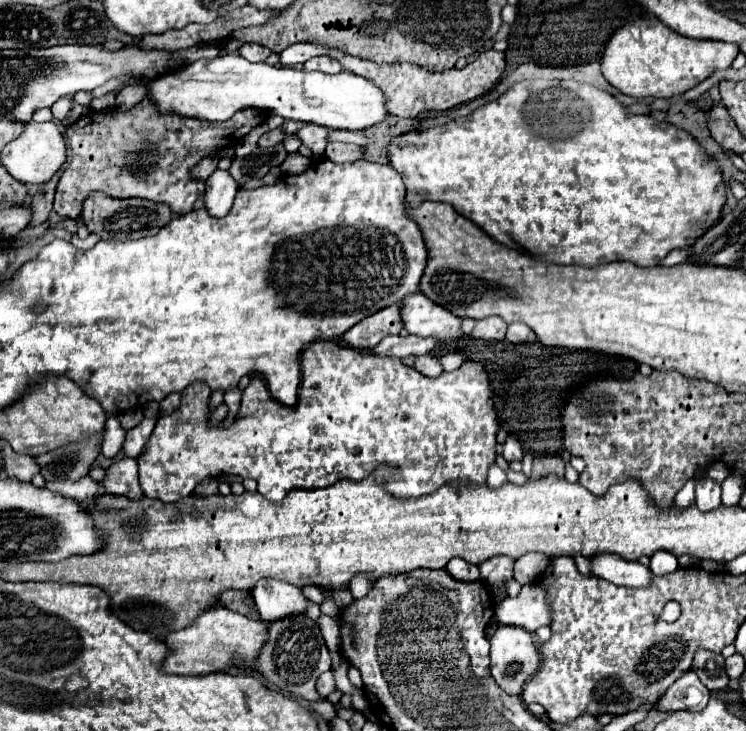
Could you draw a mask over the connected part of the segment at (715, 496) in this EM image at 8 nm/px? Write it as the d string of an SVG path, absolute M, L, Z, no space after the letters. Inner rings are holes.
M708 476L696 480L696 508L710 512L720 506L720 484L714 484Z

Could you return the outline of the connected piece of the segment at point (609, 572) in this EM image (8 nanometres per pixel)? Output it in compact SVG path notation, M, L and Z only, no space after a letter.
M600 552L598 556L590 558L590 570L594 576L604 578L618 586L648 586L652 580L650 568L642 566L640 562L628 562L620 556Z

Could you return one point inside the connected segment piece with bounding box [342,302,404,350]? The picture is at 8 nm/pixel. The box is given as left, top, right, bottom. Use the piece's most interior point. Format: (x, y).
(366, 334)

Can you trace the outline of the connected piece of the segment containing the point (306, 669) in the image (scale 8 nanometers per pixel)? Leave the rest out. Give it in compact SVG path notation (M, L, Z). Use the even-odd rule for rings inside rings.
M290 616L290 620L278 620L270 624L268 634L270 634L270 640L262 648L254 670L266 676L286 696L304 698L308 702L322 700L314 684L322 672L332 668L332 660L330 660L326 642L320 634L320 628L308 616Z

